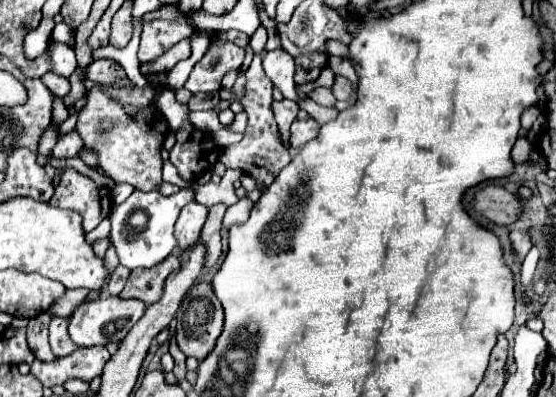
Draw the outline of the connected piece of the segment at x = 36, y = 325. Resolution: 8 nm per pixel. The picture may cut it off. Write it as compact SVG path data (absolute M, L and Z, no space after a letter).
M40 313L38 317L32 317L28 323L28 345L32 353L46 363L54 359L54 353L50 351L50 345L48 345L48 325L50 325L48 313Z

